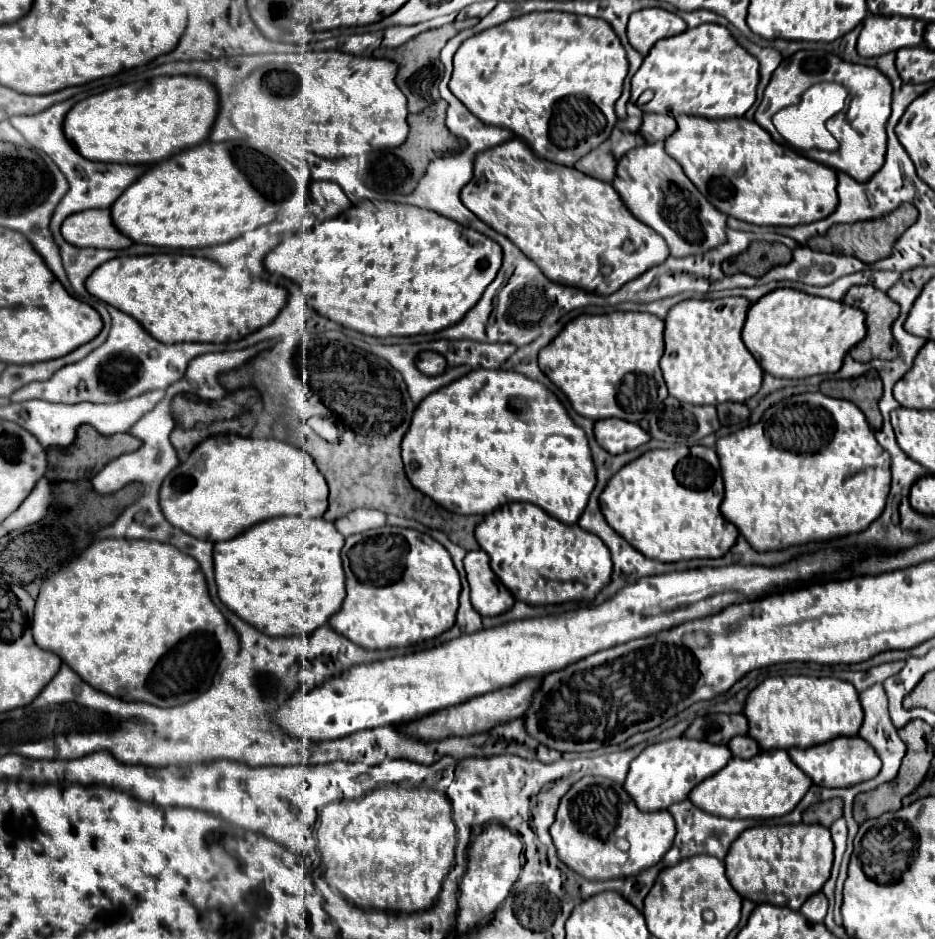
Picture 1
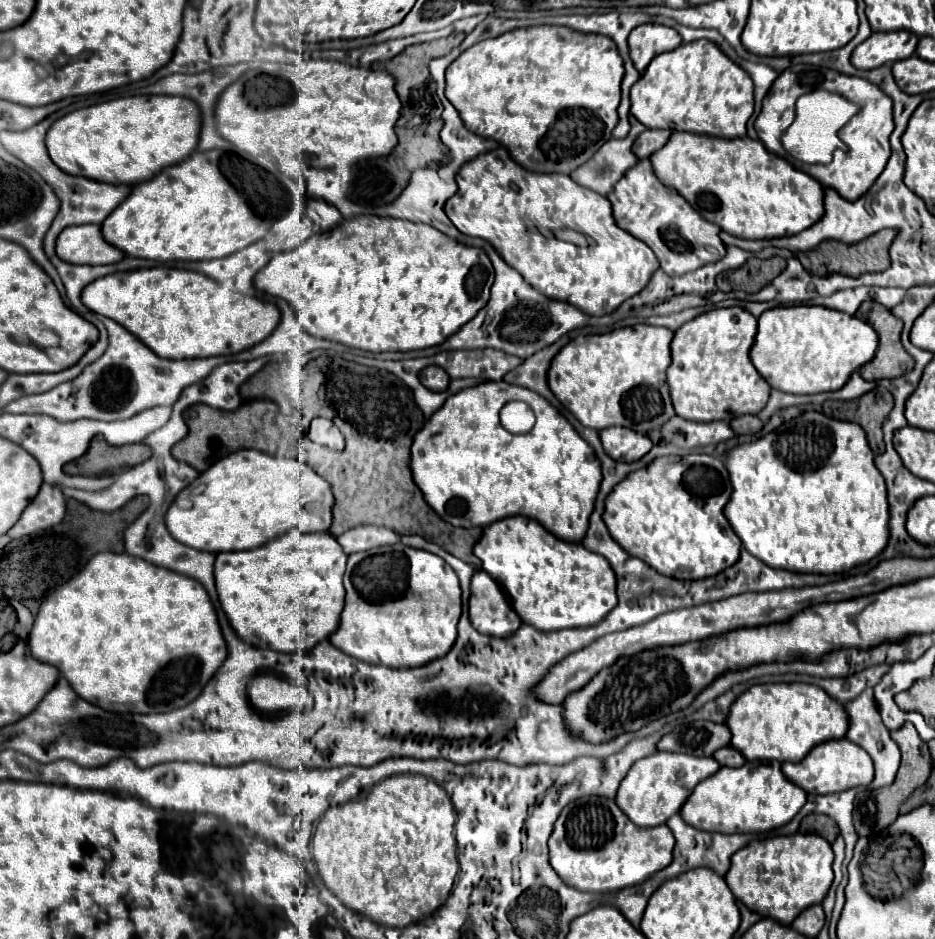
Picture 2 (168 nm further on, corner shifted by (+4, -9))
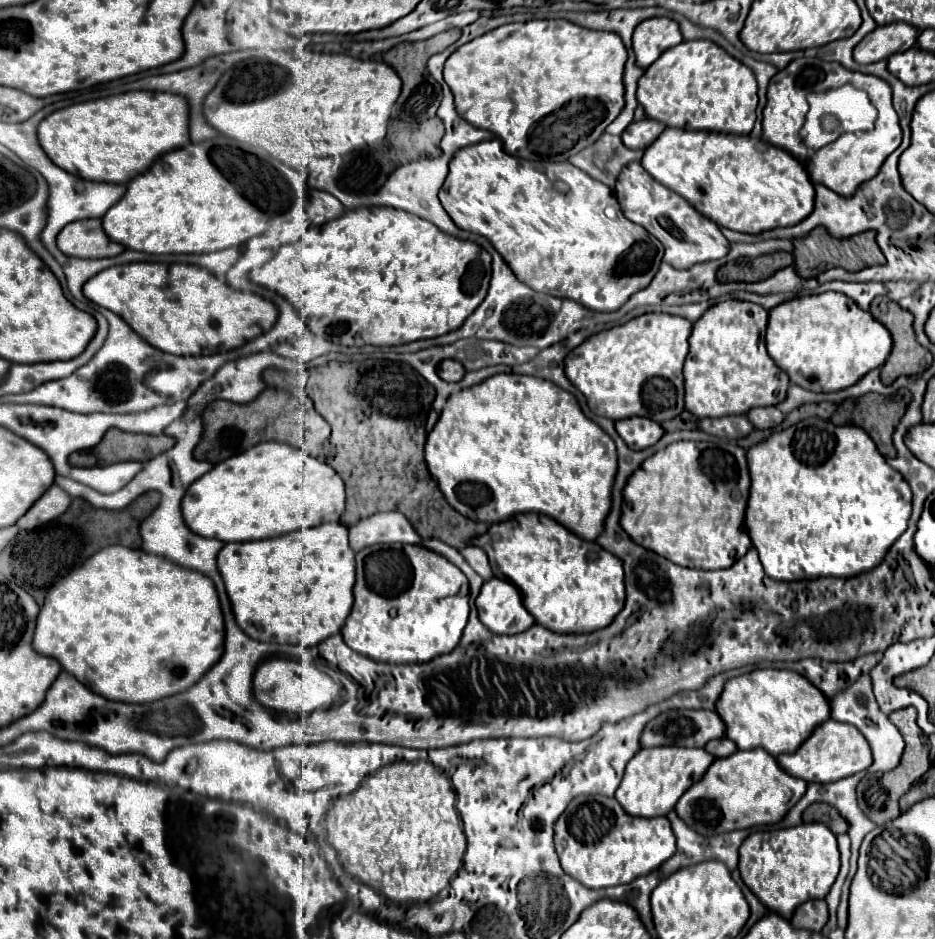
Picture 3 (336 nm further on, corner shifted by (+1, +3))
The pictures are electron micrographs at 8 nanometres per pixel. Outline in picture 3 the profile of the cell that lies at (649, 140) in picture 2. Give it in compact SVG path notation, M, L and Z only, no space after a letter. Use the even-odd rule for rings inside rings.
M650 118L640 120L640 122L632 122L622 132L622 142L630 150L644 150L664 132L664 128L666 126L662 122L656 122L656 120L650 120Z

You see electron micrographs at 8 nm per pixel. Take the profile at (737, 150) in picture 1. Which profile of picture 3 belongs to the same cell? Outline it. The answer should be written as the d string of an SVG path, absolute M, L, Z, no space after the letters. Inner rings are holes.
M666 128L640 160L644 170L680 194L720 228L760 234L804 220L814 206L814 184L804 166L788 152L752 136Z

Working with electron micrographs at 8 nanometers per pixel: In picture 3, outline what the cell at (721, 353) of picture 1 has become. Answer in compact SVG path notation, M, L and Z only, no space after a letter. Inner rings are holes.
M726 300L712 306L698 322L694 322L690 336L690 352L684 364L684 386L686 386L686 408L698 418L722 418L742 416L758 406L778 406L790 388L790 378L784 374L766 352L766 326L768 310L752 302Z

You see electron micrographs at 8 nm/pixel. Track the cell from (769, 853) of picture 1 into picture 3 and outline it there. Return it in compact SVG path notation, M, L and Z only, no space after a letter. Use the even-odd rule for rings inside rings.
M816 822L776 830L772 832L772 844L770 836L754 832L740 846L738 870L744 884L760 898L760 902L768 910L790 920L796 906L804 904L804 900L826 898L826 894L830 892L830 886L840 872L840 852L836 846L836 836L828 830L828 826Z

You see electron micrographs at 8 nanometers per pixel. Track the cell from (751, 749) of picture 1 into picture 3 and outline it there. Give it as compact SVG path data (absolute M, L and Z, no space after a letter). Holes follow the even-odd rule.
M720 738L720 740L712 740L710 744L706 744L706 750L714 754L714 758L722 758L722 756L728 756L728 754L734 754L738 748L732 740L728 738Z

